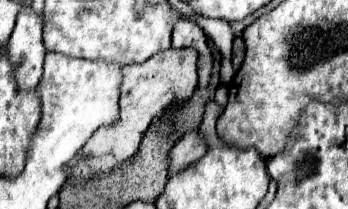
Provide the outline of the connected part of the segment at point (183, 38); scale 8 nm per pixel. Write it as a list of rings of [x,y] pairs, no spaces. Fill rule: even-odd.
[[[178,20],[172,32],[172,48],[194,48],[198,52],[200,82],[208,82],[212,70],[212,50],[202,28],[190,20]]]

